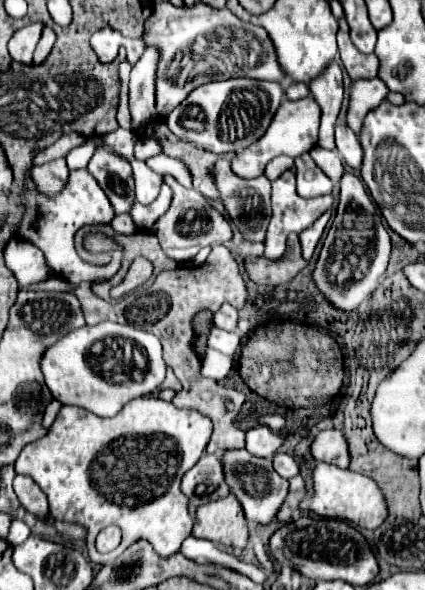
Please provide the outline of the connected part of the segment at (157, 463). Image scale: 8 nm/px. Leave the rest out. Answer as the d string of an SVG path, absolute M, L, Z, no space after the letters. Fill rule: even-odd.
M140 395L138 399L128 401L122 411L110 419L98 417L82 407L66 405L58 411L46 437L40 437L38 441L26 445L16 459L16 473L32 477L34 483L46 493L50 515L56 521L80 523L88 529L86 543L92 563L106 565L114 561L136 539L150 541L156 553L166 557L170 553L176 553L192 531L194 519L188 511L186 495L180 493L180 481L182 473L196 465L202 451L206 449L212 435L212 421L194 409L178 409L168 401L148 398L150 399L146 399L146 395ZM108 525L118 525L122 529L122 545L102 555L96 551L94 541L96 535Z

